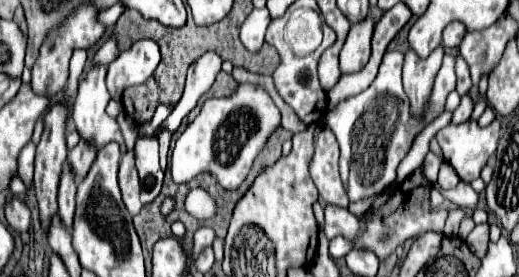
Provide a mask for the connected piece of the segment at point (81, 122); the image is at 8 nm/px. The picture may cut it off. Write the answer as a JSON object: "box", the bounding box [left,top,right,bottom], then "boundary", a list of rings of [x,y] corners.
{"box":[73,66,123,152],"boundary":[[[91,66],[79,82],[79,94],[73,106],[73,122],[79,136],[99,152],[107,142],[123,142],[117,120],[107,116],[105,108],[111,100],[105,88],[105,66]]]}

